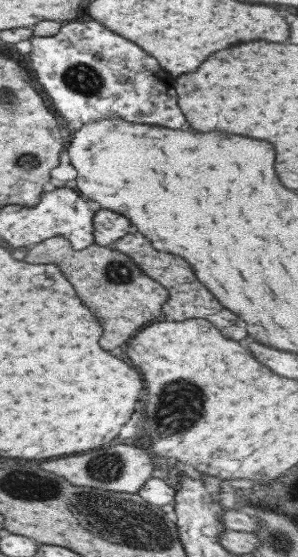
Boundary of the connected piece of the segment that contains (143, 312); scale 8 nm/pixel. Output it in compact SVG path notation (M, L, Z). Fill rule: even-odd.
M54 236L36 243L32 249L28 249L26 263L54 263L70 281L74 287L78 299L82 305L86 305L94 317L98 319L98 325L102 327L100 345L102 349L110 351L124 341L128 341L140 327L144 327L148 321L154 320L161 313L162 303L166 301L168 293L163 285L158 285L142 271L124 253L96 243L76 251L71 248L70 242L60 236Z

